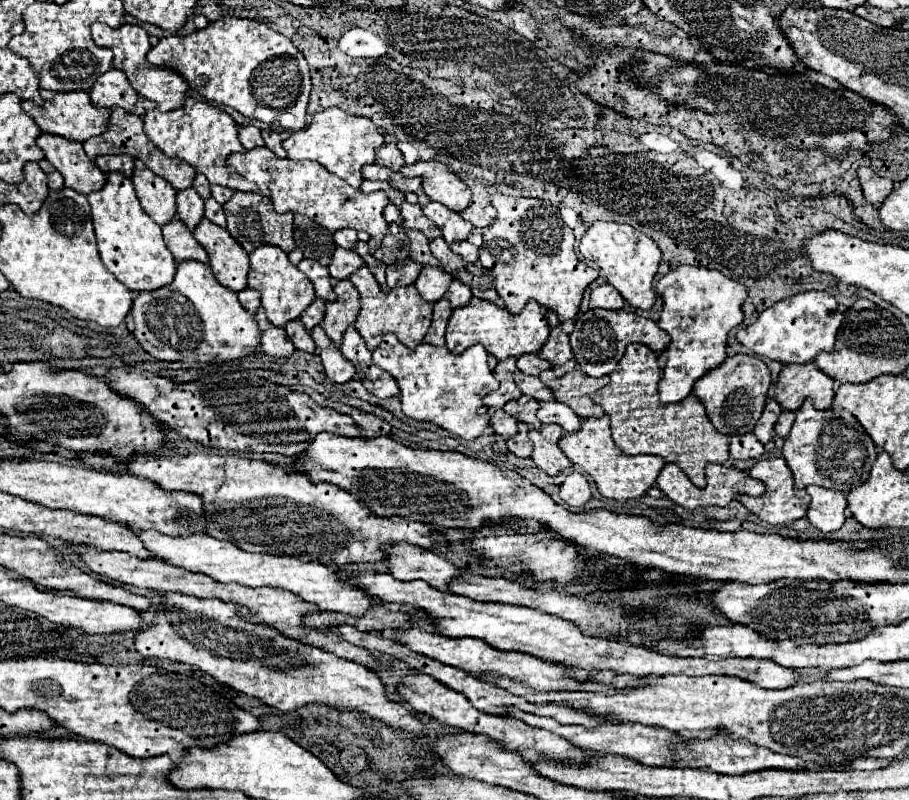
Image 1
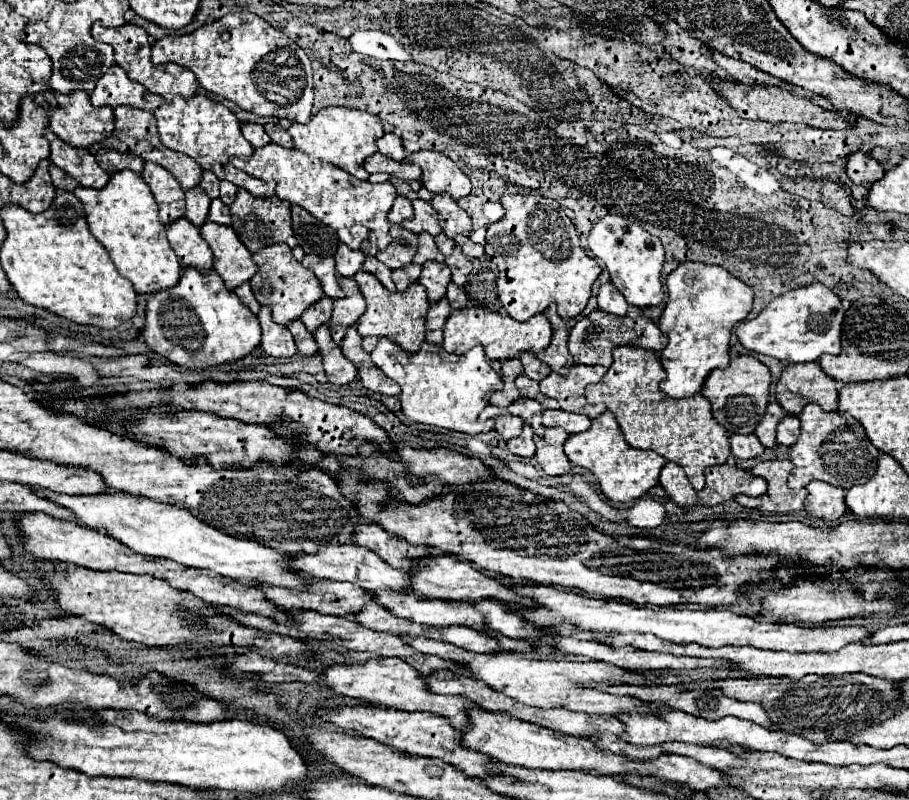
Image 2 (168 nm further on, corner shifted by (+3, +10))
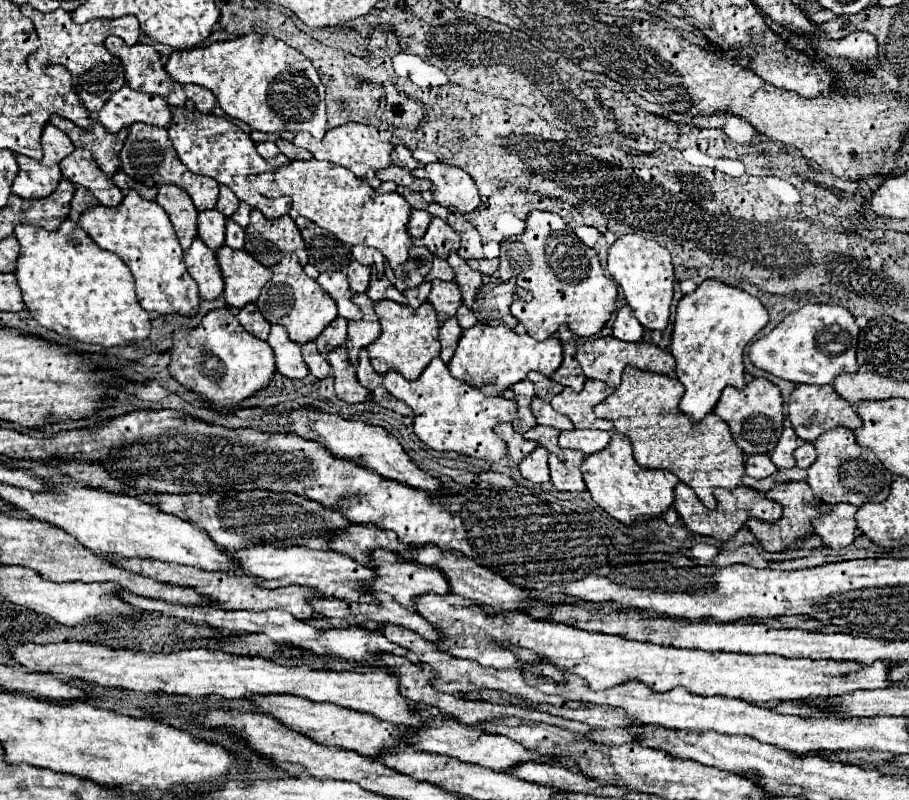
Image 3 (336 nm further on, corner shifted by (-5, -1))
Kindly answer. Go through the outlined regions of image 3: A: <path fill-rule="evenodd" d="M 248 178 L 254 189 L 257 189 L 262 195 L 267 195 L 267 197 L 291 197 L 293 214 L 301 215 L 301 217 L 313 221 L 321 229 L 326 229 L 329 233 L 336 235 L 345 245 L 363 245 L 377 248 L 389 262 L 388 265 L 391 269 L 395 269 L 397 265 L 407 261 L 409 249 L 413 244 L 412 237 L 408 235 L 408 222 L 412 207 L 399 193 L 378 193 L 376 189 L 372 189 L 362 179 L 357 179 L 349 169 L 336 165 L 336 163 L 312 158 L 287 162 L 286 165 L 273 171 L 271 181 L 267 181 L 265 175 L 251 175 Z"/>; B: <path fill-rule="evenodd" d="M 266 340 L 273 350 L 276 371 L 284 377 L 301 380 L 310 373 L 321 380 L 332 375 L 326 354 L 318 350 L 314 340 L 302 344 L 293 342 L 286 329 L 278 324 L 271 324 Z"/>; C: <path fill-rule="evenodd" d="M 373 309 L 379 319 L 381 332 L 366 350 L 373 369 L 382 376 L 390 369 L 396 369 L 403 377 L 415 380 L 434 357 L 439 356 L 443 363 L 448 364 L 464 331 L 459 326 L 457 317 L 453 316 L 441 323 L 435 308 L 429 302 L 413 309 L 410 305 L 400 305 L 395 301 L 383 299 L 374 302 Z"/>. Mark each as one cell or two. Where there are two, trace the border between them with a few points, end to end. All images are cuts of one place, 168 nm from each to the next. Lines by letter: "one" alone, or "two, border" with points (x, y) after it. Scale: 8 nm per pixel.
A: one
B: two, border (300, 344), (301, 355), (309, 372)
C: two, border (441, 323), (438, 326), (437, 335), (440, 345), (438, 355)

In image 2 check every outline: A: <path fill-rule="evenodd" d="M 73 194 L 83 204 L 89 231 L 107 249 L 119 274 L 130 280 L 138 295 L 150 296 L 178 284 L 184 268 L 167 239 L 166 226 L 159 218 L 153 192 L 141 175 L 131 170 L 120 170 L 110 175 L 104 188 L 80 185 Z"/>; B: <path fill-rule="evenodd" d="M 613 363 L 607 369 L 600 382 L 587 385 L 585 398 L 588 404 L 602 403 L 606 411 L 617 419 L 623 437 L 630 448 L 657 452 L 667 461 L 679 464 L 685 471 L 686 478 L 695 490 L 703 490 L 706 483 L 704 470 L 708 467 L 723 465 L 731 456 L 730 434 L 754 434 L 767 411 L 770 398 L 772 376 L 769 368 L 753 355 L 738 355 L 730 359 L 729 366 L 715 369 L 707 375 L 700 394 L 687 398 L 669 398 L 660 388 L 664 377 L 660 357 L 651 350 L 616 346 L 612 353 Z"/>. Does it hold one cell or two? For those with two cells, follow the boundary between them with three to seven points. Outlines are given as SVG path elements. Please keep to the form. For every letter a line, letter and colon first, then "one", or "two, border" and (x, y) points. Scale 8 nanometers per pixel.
A: one
B: two, border (700, 392), (709, 402), (712, 416), (730, 433)

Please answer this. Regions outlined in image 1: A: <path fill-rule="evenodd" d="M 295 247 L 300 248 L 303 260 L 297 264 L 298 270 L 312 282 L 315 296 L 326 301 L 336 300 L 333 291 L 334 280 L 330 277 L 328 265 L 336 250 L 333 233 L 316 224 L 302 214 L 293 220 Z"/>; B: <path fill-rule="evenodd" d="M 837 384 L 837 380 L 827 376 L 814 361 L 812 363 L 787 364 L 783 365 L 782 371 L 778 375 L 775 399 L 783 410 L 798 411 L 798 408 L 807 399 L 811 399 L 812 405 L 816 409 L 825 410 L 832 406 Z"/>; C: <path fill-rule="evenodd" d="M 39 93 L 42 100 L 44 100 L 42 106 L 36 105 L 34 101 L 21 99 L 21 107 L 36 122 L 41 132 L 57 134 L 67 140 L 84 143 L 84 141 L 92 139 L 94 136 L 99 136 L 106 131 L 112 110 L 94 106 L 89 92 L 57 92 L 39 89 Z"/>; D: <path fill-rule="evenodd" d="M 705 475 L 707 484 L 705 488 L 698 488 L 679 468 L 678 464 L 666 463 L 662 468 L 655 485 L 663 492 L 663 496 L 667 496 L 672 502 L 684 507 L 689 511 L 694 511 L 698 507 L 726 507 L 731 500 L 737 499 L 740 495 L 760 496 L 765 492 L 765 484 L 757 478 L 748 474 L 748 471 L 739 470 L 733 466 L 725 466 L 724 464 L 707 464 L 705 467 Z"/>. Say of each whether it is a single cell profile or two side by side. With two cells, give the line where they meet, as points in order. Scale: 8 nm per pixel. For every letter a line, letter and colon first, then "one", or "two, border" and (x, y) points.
A: two, border (303, 258), (315, 259), (327, 267)
B: one
C: one
D: one

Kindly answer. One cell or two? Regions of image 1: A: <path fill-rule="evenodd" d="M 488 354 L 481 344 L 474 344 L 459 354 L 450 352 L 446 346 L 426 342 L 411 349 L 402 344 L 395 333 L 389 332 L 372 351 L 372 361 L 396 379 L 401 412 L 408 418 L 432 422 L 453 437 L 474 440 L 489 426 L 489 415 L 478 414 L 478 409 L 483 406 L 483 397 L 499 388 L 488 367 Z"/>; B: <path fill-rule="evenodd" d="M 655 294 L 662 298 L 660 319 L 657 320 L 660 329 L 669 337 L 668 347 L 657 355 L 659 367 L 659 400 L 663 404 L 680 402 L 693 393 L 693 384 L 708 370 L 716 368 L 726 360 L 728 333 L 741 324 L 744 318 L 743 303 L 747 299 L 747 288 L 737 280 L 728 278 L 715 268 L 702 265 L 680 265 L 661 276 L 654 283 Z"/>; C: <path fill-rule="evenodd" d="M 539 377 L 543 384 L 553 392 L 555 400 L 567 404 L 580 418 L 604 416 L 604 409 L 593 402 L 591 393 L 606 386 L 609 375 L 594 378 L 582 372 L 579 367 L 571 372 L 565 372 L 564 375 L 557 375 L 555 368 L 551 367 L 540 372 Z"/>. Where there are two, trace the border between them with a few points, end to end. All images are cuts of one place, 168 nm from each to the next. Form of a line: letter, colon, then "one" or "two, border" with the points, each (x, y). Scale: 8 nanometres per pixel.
A: one
B: one
C: one

